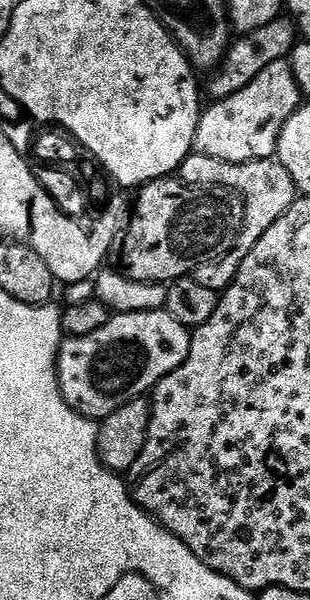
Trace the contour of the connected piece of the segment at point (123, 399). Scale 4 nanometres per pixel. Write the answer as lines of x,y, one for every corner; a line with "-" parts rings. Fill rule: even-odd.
164,309
157,311
128,311
115,314
96,333
88,333
84,337
67,338
59,346
56,370
58,372
58,388
62,391
64,401
76,413
86,419
101,421
116,413
133,399
149,396
156,384
168,373
176,370
188,357
190,352
191,328
180,325
176,317
172,317

